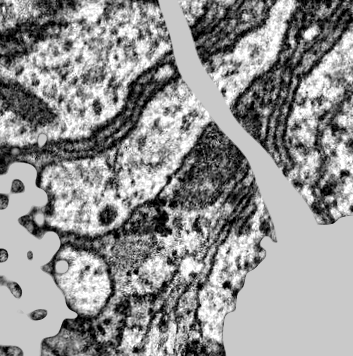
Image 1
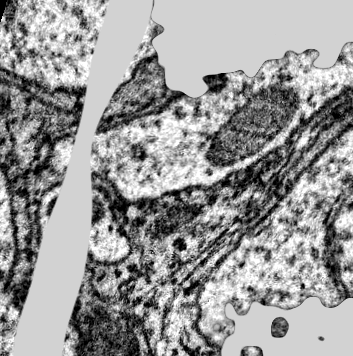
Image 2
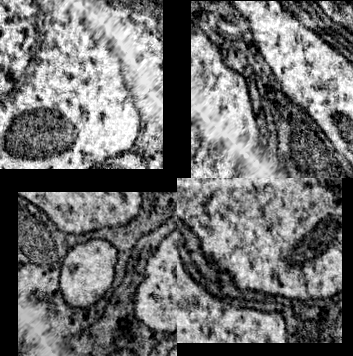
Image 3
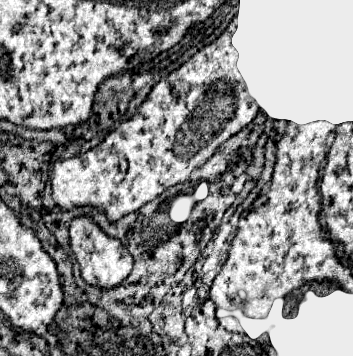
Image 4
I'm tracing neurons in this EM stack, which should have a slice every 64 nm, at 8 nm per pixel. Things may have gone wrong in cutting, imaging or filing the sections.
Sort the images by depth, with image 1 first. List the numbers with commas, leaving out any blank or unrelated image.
1, 3, 4, 2

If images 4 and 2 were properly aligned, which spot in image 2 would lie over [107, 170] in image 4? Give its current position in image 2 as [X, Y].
[120, 155]

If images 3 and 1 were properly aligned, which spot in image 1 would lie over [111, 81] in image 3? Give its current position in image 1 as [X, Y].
[222, 268]

